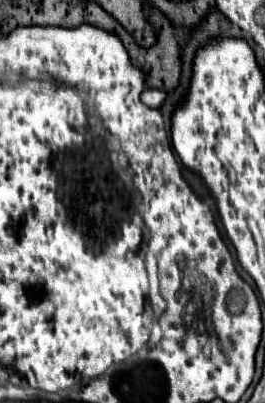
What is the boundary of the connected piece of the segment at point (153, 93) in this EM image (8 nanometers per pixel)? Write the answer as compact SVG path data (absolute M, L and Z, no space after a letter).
M145 88L141 94L141 102L151 106L151 108L159 108L163 98L165 98L165 94L161 94L157 88Z

